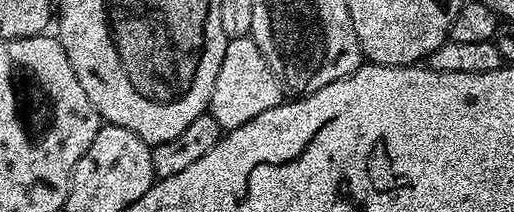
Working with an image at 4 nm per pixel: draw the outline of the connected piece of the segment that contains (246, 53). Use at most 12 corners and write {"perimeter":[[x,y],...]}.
{"perimeter":[[251,37],[229,39],[210,113],[230,132],[282,101]]}

